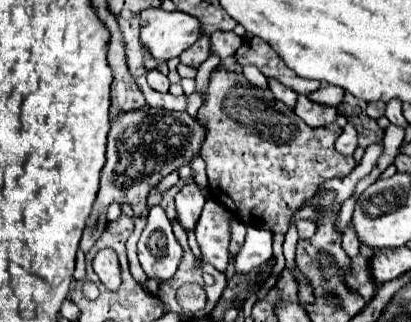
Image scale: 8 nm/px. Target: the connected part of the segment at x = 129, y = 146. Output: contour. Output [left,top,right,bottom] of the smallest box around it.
[80,109,206,283]

